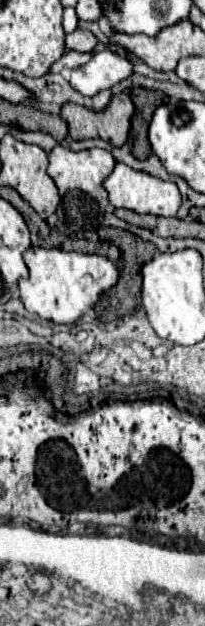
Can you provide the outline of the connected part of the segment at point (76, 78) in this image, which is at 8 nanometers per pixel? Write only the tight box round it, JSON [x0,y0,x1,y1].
[68,51,132,95]

